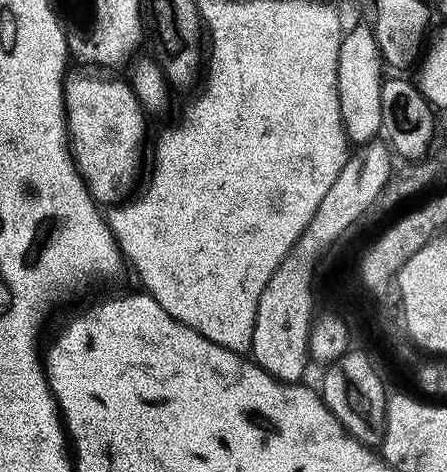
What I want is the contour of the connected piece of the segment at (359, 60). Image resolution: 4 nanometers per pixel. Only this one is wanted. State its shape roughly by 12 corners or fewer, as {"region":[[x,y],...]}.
{"region":[[368,24],[341,38],[338,103],[345,136],[382,132],[383,62]]}

